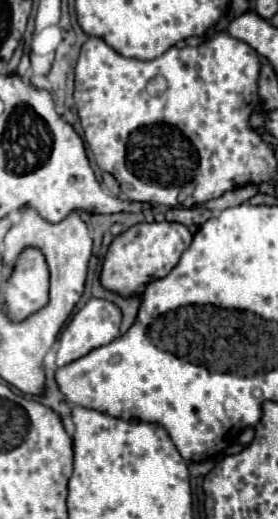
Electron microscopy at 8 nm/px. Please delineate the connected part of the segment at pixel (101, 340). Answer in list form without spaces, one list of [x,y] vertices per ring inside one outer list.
[[[97,298],[87,300],[85,306],[73,314],[73,318],[67,322],[67,326],[63,328],[63,332],[59,336],[57,366],[61,368],[73,360],[79,360],[81,356],[89,354],[91,350],[113,342],[119,334],[119,324],[121,324],[121,310],[115,304],[111,304],[107,300],[97,300]]]

